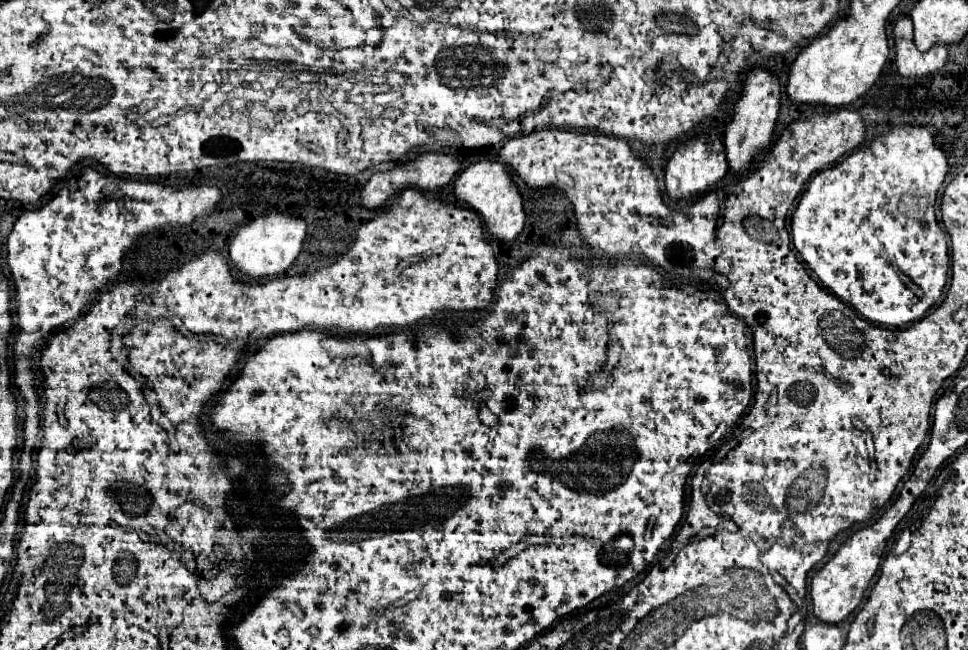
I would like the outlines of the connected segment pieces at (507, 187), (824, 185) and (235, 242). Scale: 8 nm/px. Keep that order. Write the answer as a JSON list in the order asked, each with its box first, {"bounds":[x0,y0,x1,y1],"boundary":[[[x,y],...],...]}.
[{"bounds":[454,161,524,243],"boundary":[[[480,161],[470,165],[454,183],[454,195],[458,201],[468,205],[482,217],[486,233],[498,239],[500,243],[514,241],[524,229],[524,209],[522,209],[522,195],[516,191],[514,181],[506,167],[498,161]]]},{"bounds":[792,127,948,327],"boundary":[[[896,127],[888,135],[882,135],[882,137],[874,139],[868,147],[864,147],[864,149],[848,155],[836,167],[824,169],[820,173],[816,173],[816,177],[810,181],[808,189],[804,191],[804,195],[802,195],[796,211],[792,215],[792,241],[794,241],[794,247],[802,255],[804,263],[816,273],[816,277],[820,279],[820,283],[826,289],[830,289],[840,301],[852,305],[860,315],[864,315],[864,319],[874,321],[878,325],[886,325],[886,327],[902,327],[902,325],[906,325],[910,321],[922,319],[924,313],[942,295],[942,287],[946,285],[946,275],[948,275],[948,243],[946,243],[946,233],[940,229],[940,225],[936,221],[936,215],[934,215],[936,193],[938,193],[940,185],[944,183],[946,173],[948,173],[948,161],[946,161],[946,155],[934,143],[934,129],[928,129],[928,127],[900,127],[898,129]]]},{"bounds":[228,211,306,281],"boundary":[[[272,211],[240,227],[236,237],[228,245],[228,261],[240,271],[244,281],[272,277],[274,273],[280,275],[296,261],[304,237],[306,237],[306,223],[302,219],[296,219],[288,213]]]}]

